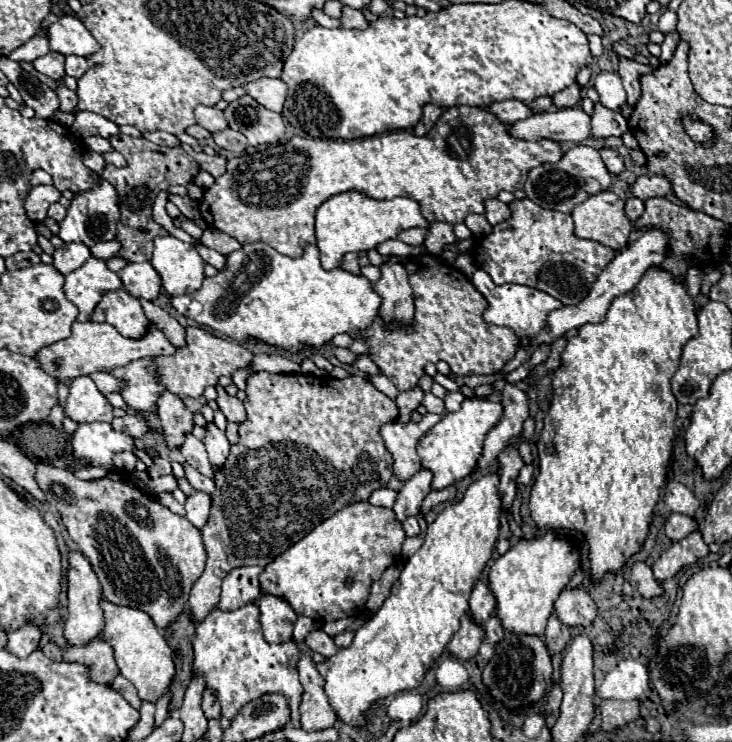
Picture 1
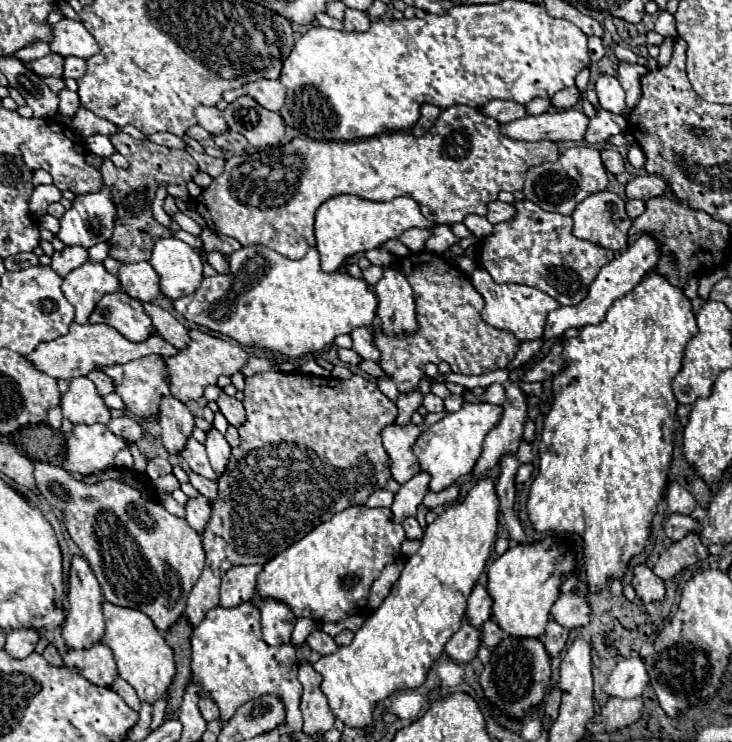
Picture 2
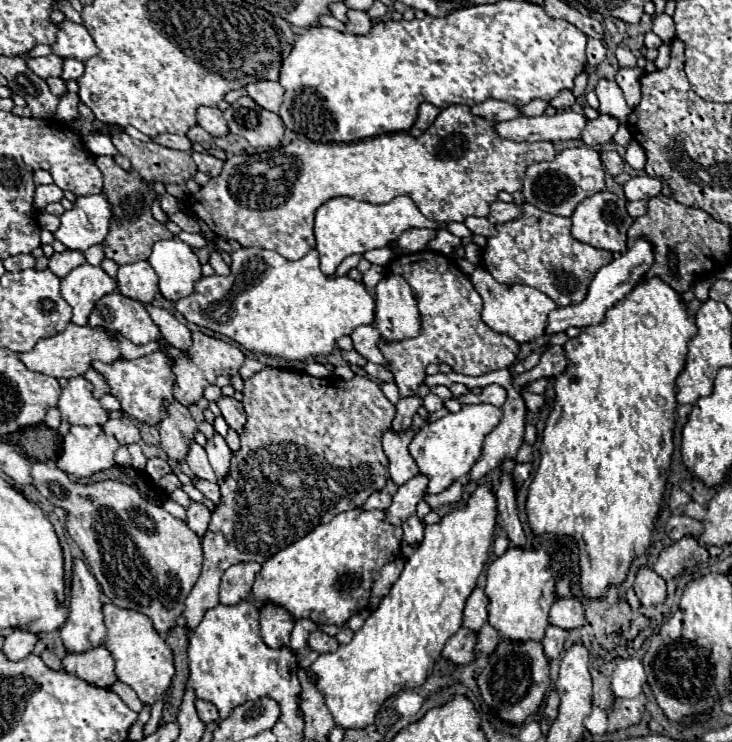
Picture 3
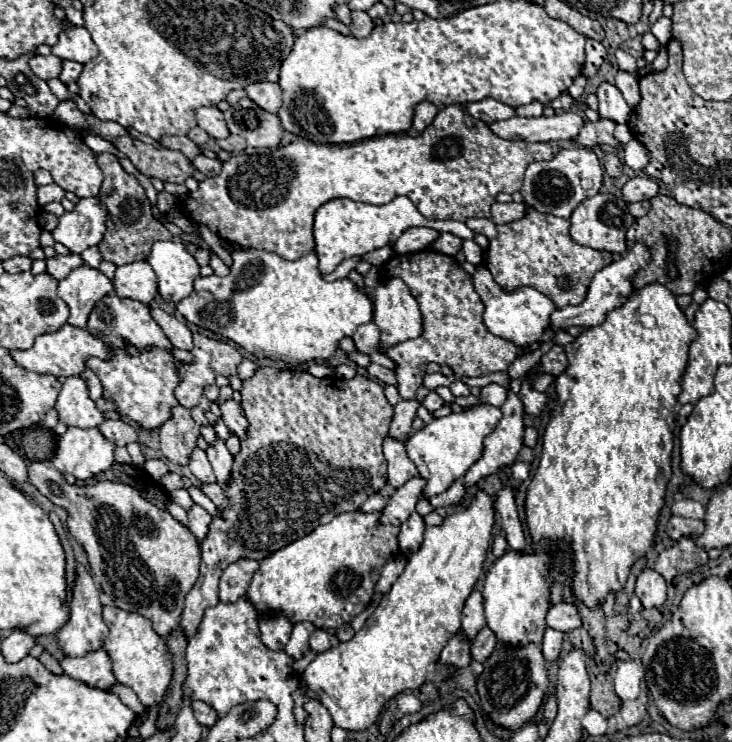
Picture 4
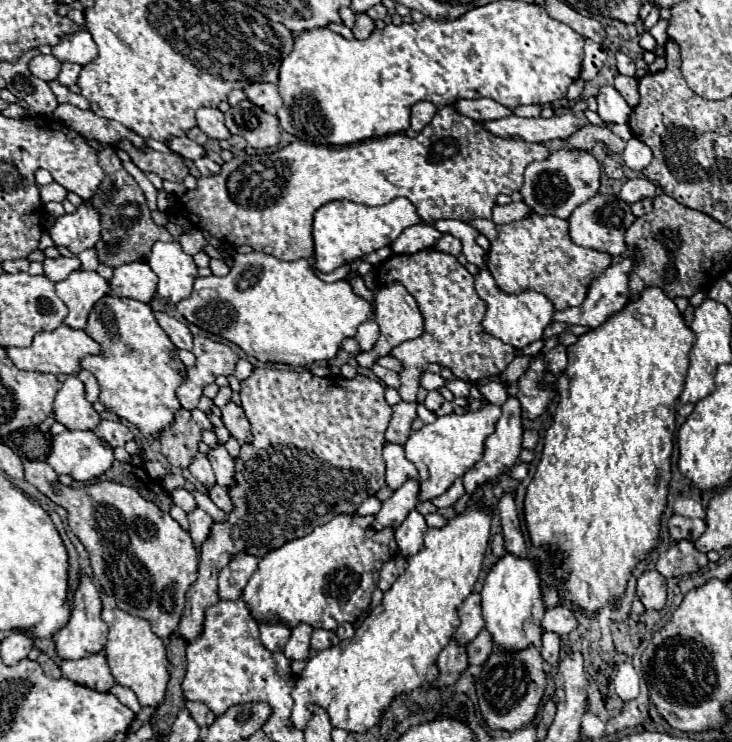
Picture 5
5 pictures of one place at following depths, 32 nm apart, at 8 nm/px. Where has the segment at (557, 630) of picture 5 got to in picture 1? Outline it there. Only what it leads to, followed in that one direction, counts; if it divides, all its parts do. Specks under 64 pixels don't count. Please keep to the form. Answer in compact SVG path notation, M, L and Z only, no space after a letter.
M580 588L564 590L554 604L554 616L566 626L590 626L596 618L594 600Z

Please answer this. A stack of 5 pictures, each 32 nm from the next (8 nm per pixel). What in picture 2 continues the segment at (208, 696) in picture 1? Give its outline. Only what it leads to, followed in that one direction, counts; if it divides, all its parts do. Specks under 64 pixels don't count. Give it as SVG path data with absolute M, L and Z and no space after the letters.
M200 698L198 708L200 708L200 714L202 714L202 718L204 718L206 722L210 722L210 720L218 720L218 718L220 718L220 712L218 712L216 704L212 704L212 700L204 700L204 698Z

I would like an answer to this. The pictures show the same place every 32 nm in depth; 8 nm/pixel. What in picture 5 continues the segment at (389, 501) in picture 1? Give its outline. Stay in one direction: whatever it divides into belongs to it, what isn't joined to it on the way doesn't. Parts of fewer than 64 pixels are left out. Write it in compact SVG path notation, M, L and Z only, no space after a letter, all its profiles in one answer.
M370 496L368 500L364 500L358 508L356 508L356 512L354 512L354 516L374 516L378 510L380 510L380 500L378 498L374 498L374 496Z

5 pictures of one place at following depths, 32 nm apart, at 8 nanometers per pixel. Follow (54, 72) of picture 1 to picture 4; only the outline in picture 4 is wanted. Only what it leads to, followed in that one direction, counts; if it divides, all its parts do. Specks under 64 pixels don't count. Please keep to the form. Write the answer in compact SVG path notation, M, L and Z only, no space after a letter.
M48 54L48 56L34 56L30 62L30 68L32 72L42 78L42 80L50 80L50 78L58 78L60 76L60 68L62 68L62 60L56 58L54 54Z

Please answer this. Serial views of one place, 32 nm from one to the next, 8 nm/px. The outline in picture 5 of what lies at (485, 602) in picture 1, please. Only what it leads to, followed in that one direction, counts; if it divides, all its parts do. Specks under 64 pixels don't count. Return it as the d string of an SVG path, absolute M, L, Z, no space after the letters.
M470 594L462 606L458 608L458 616L460 616L460 624L452 634L452 640L460 646L470 644L478 632L484 628L484 618L480 612L480 596L478 594Z

